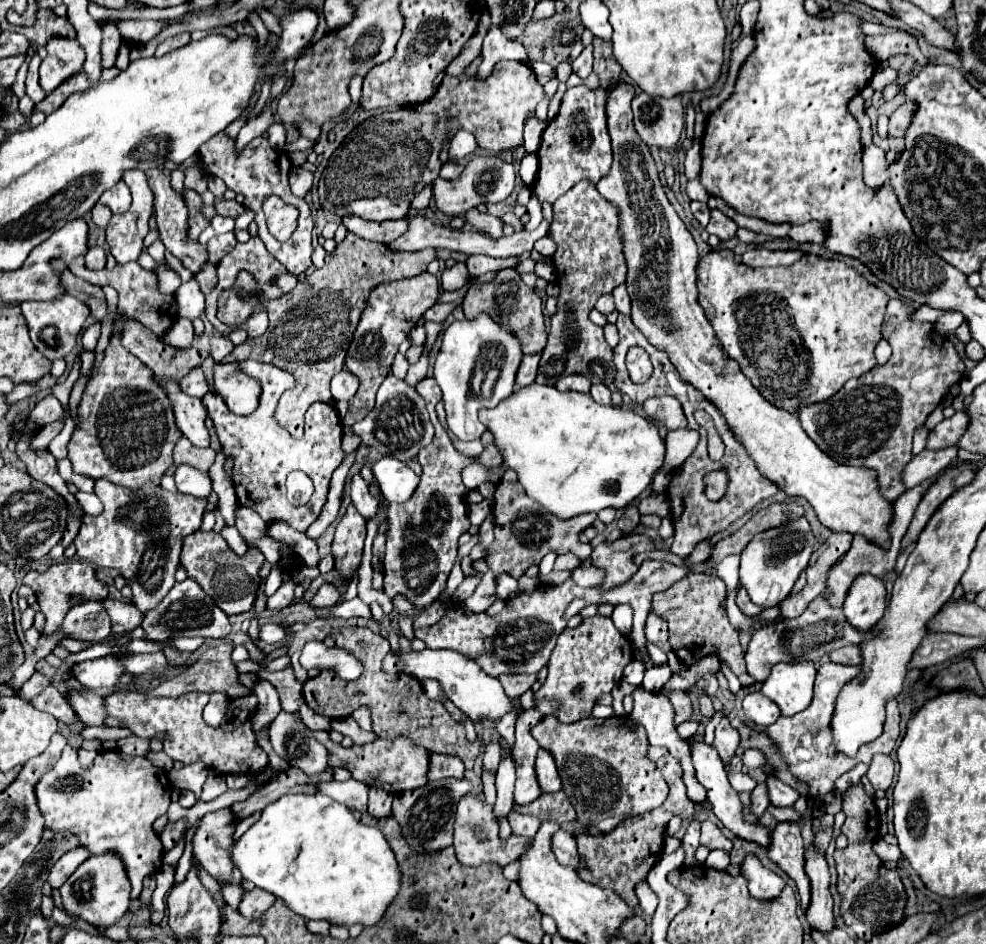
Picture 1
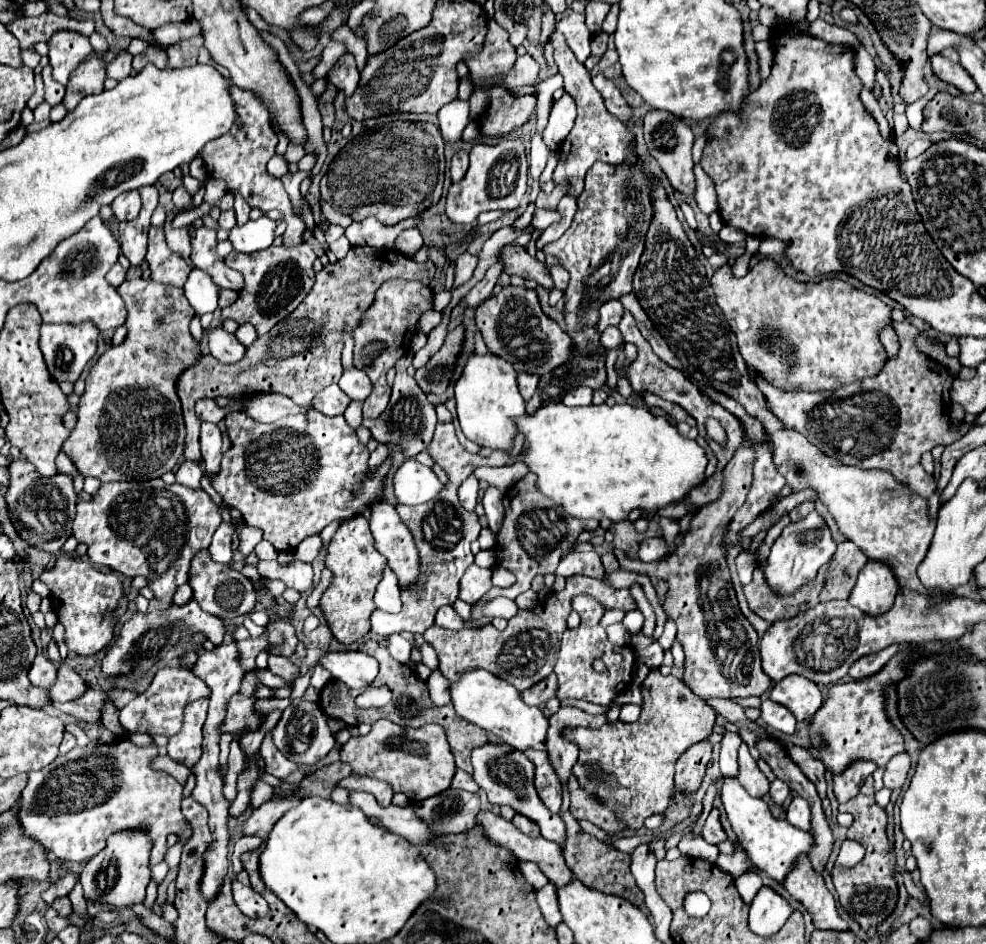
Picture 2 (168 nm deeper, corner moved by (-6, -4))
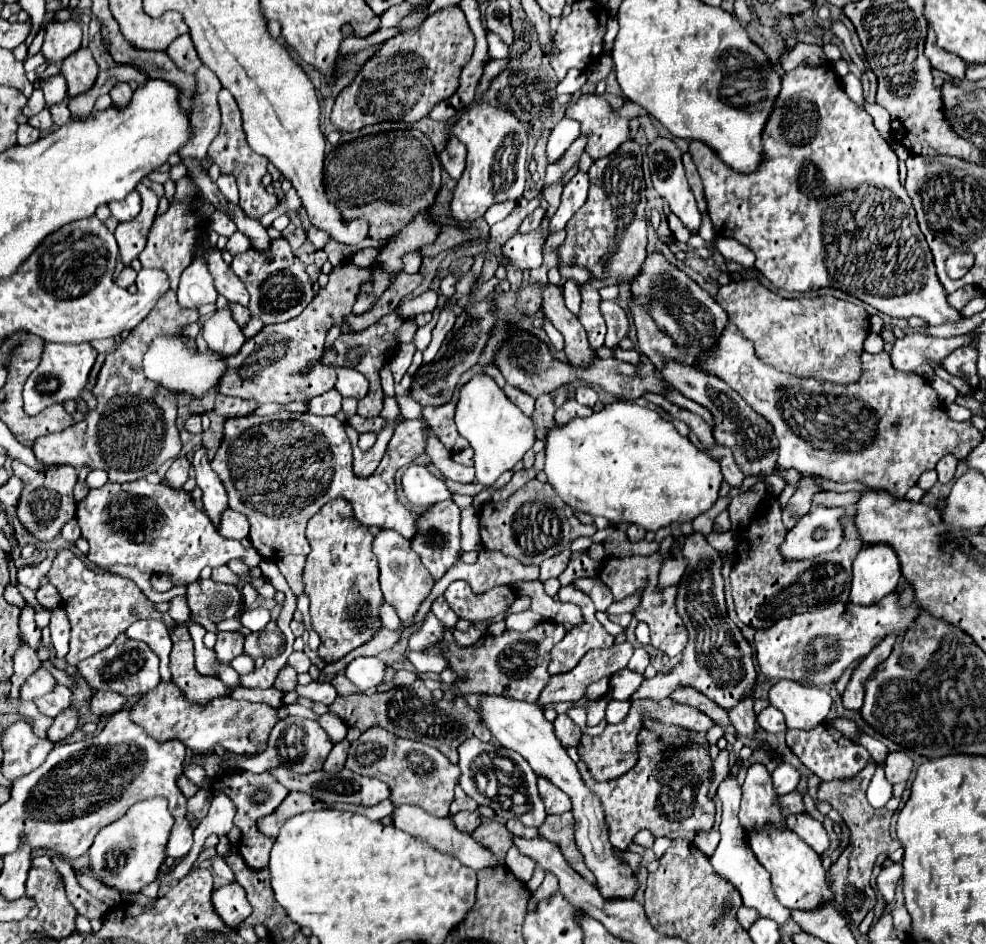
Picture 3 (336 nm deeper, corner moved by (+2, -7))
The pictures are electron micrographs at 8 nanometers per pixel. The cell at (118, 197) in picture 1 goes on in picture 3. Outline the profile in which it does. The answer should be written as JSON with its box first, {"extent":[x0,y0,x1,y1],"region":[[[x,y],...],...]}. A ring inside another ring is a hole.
{"extent":[109,190,141,222],"region":[[[137,190],[127,194],[127,198],[123,198],[119,202],[111,202],[109,210],[111,210],[111,216],[117,218],[119,222],[133,220],[139,214],[139,210],[141,210],[141,198],[139,198]]]}

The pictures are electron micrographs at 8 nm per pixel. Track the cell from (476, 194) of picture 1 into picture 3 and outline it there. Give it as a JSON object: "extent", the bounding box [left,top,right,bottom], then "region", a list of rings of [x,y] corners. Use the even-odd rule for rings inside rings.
{"extent":[449,102,527,222],"region":[[[485,102],[477,104],[461,116],[453,126],[453,134],[467,146],[467,166],[449,204],[453,220],[475,222],[493,204],[507,200],[517,202],[523,196],[527,172],[527,130],[511,116],[511,112]]]}

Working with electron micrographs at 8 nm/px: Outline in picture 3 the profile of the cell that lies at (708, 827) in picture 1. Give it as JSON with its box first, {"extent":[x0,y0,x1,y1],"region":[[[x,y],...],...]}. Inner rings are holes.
{"extent":[577,730,715,850],"region":[[[643,730],[639,746],[643,748],[643,754],[639,754],[635,770],[615,778],[615,782],[595,782],[591,774],[587,774],[587,766],[581,760],[577,762],[583,784],[601,800],[609,842],[619,850],[627,850],[635,832],[643,828],[651,830],[655,836],[667,836],[677,830],[709,832],[715,816],[715,804],[707,798],[707,788],[713,776],[709,750],[703,746],[691,746],[683,752],[669,752],[659,744],[651,730]]]}

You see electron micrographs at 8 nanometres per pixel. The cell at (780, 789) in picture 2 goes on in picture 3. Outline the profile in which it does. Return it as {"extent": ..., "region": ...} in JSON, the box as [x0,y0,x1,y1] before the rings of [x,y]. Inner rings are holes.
{"extent":[771,762,801,796],"region":[[[787,762],[779,764],[771,776],[773,776],[773,788],[775,788],[775,792],[779,796],[793,792],[795,786],[799,784],[799,778],[801,778],[799,772],[791,764],[787,764]]]}

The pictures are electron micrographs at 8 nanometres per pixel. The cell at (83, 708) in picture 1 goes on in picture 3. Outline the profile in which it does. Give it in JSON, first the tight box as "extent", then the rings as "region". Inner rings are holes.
{"extent":[21,668,57,700],"region":[[[39,668],[35,674],[31,674],[31,678],[27,678],[27,682],[21,686],[21,698],[23,700],[35,700],[39,696],[49,694],[53,688],[57,686],[55,678],[45,670]]]}

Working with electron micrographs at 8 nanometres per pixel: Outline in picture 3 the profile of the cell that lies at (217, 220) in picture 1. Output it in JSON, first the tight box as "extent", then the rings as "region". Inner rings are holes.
{"extent":[217,176,239,204],"region":[[[221,176],[221,178],[217,180],[217,186],[219,186],[221,194],[223,194],[223,196],[225,196],[229,202],[233,202],[233,204],[239,204],[237,184],[235,184],[235,180],[233,180],[231,176]]]}

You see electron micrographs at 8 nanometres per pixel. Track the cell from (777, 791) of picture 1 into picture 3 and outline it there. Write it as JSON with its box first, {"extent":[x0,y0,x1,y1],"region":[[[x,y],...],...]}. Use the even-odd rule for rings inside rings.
{"extent":[787,812,829,854],"region":[[[809,812],[787,816],[787,826],[801,840],[805,840],[817,854],[821,854],[821,852],[825,852],[829,848],[829,836],[827,836],[823,824],[819,820],[815,820]]]}

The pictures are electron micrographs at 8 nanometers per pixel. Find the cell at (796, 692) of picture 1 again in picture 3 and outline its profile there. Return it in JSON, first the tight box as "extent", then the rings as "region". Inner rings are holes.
{"extent":[769,680,831,730],"region":[[[779,680],[769,690],[769,704],[785,714],[787,728],[809,730],[821,724],[831,710],[831,696],[817,686]]]}

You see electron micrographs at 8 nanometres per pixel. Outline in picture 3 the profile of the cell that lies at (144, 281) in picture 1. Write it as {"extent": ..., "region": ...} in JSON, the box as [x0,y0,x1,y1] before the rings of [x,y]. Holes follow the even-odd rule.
{"extent":[33,290,197,482],"region":[[[167,290],[143,322],[139,322],[135,330],[131,330],[129,336],[107,354],[93,388],[97,408],[87,410],[85,418],[67,430],[37,438],[33,446],[37,460],[57,466],[67,464],[75,470],[105,470],[109,474],[109,482],[133,482],[157,472],[165,460],[177,458],[181,452],[181,438],[175,424],[177,394],[153,380],[147,380],[143,372],[143,356],[153,338],[159,334],[175,334],[187,348],[195,350],[197,344],[183,336],[183,326],[197,322],[197,318],[197,310],[181,308],[175,292]]]}

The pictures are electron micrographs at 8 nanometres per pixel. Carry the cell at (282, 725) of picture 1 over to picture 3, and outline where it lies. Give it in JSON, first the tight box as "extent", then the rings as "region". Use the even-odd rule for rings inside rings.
{"extent":[223,716,333,774],"region":[[[287,716],[271,728],[267,748],[257,758],[251,758],[249,764],[247,764],[247,760],[243,760],[243,756],[233,754],[233,752],[225,752],[227,762],[223,762],[223,768],[237,766],[237,768],[249,770],[253,774],[259,774],[259,772],[275,768],[275,766],[287,766],[289,770],[295,770],[299,774],[309,774],[309,772],[321,770],[321,766],[323,766],[327,754],[331,752],[331,748],[333,748],[333,744],[331,744],[329,736],[325,734],[325,730],[319,726],[319,722],[299,718],[299,716]]]}

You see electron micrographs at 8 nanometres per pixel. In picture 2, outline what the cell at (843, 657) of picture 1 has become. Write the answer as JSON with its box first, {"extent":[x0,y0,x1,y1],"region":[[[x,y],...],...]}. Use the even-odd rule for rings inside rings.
{"extent":[849,645,899,679],"region":[[[891,645],[891,647],[885,647],[883,651],[875,653],[875,655],[865,655],[863,659],[859,659],[859,661],[853,663],[849,675],[851,675],[853,679],[871,677],[871,675],[875,675],[877,671],[881,671],[881,669],[887,665],[887,661],[889,661],[897,651],[899,651],[899,645]]]}

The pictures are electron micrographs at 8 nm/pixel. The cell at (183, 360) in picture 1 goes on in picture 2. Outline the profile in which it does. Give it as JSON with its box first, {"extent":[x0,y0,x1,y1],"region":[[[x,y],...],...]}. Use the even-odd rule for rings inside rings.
{"extent":[177,247,435,461],"region":[[[351,247],[347,257],[333,265],[323,267],[317,273],[311,295],[283,321],[279,321],[267,335],[259,337],[247,347],[241,361],[231,365],[221,365],[217,359],[207,359],[203,355],[199,363],[181,375],[177,381],[179,399],[183,403],[183,417],[187,427],[185,459],[199,461],[199,427],[201,419],[195,415],[195,403],[199,399],[215,399],[225,395],[251,395],[255,391],[271,391],[287,395],[297,405],[311,403],[313,395],[321,389],[337,383],[341,377],[341,349],[343,333],[351,333],[361,315],[375,301],[375,291],[387,279],[417,279],[429,285],[435,275],[435,265],[431,261],[417,263],[403,257],[395,249],[375,249],[375,247]]]}

